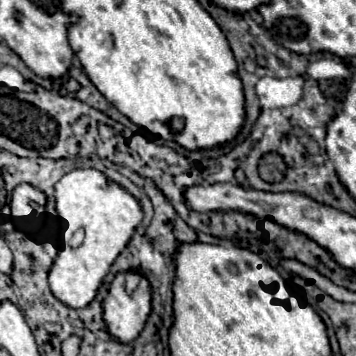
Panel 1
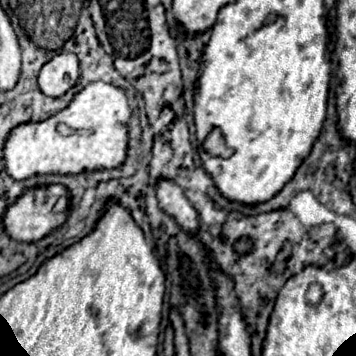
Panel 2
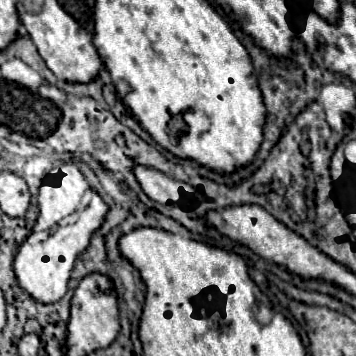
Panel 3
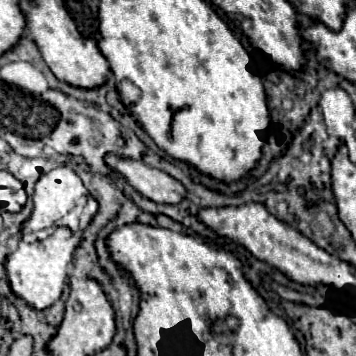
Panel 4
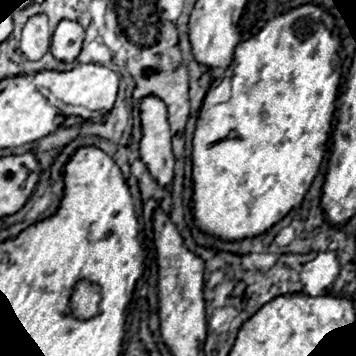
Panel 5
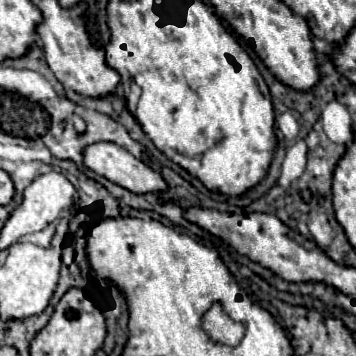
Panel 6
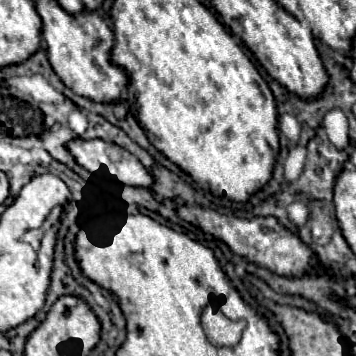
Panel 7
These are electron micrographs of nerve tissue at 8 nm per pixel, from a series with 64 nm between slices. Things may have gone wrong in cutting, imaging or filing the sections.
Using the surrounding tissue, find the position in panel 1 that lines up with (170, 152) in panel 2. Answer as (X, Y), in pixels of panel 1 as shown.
(153, 168)

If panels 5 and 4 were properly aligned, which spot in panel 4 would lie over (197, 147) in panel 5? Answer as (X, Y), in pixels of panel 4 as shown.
(164, 145)

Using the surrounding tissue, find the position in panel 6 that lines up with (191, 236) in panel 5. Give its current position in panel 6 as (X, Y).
(233, 201)

